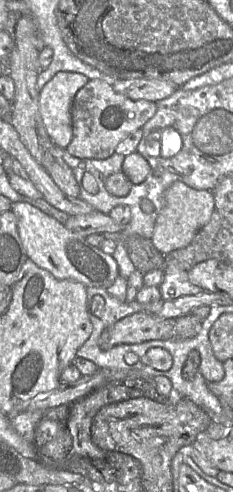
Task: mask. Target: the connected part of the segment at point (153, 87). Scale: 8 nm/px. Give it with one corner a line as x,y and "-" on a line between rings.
154,78
116,80
112,87
132,100
144,99
154,102
170,96
179,88
173,82

